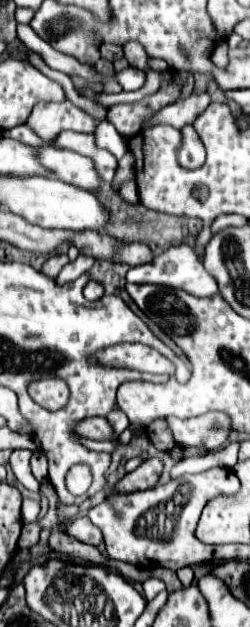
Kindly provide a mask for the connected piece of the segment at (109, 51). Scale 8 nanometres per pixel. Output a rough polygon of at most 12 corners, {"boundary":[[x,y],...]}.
{"boundary":[[103,45],[101,57],[115,61],[123,57],[121,45]]}

